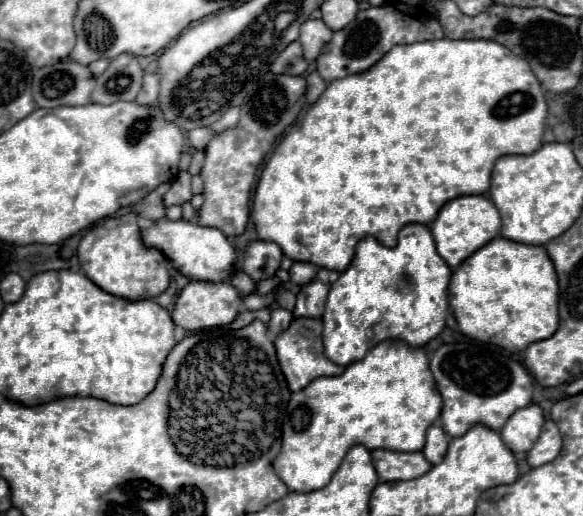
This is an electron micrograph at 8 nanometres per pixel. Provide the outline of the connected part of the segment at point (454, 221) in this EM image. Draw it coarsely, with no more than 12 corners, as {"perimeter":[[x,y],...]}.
{"perimeter":[[485,196],[447,202],[431,234],[457,268],[501,230]]}

